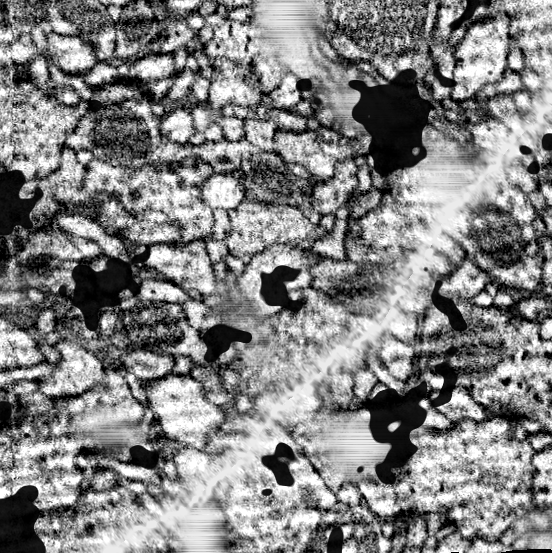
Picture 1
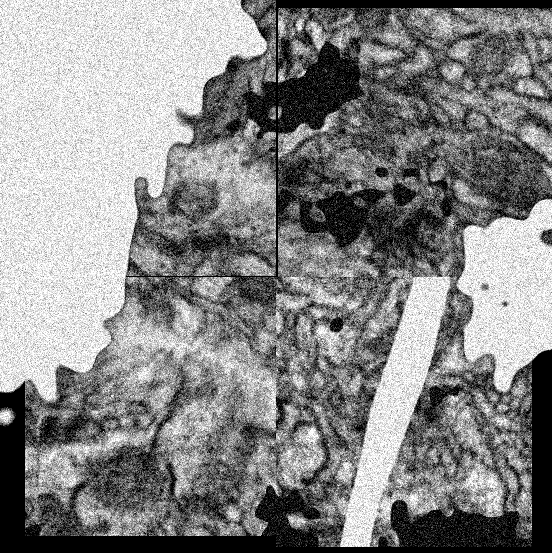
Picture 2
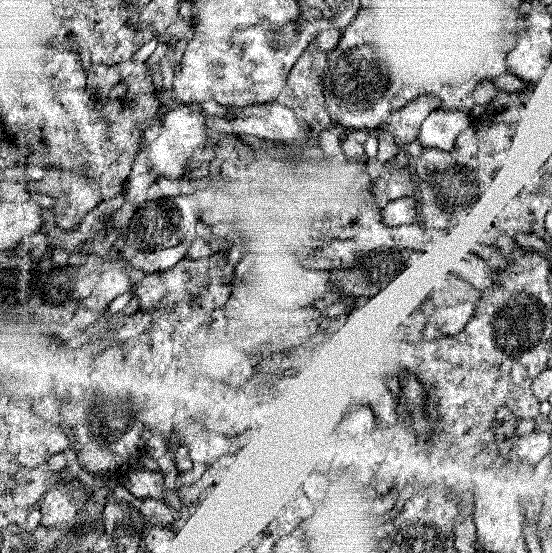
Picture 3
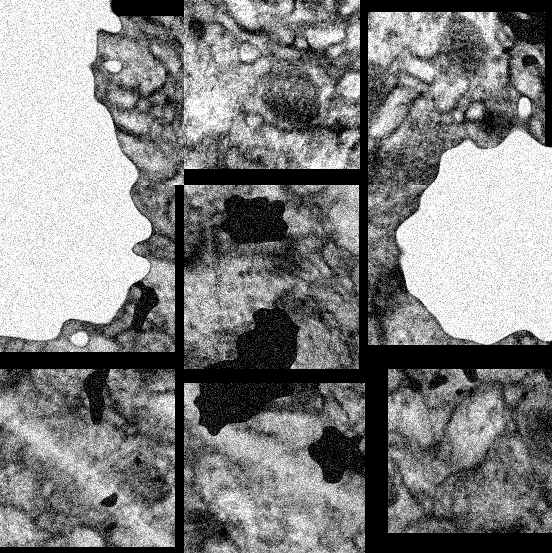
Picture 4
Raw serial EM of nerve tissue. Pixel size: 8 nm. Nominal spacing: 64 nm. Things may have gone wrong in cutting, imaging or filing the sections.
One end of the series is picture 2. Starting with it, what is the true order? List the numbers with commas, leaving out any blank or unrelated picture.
2, 4, 1, 3

